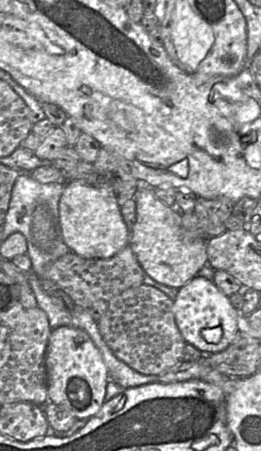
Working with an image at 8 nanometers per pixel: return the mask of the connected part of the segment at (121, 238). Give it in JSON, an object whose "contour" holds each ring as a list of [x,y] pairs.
{"contour":[[[66,182],[59,201],[59,221],[63,240],[71,251],[88,259],[107,259],[129,245],[130,231],[125,224],[121,207],[105,190],[81,182]]]}

